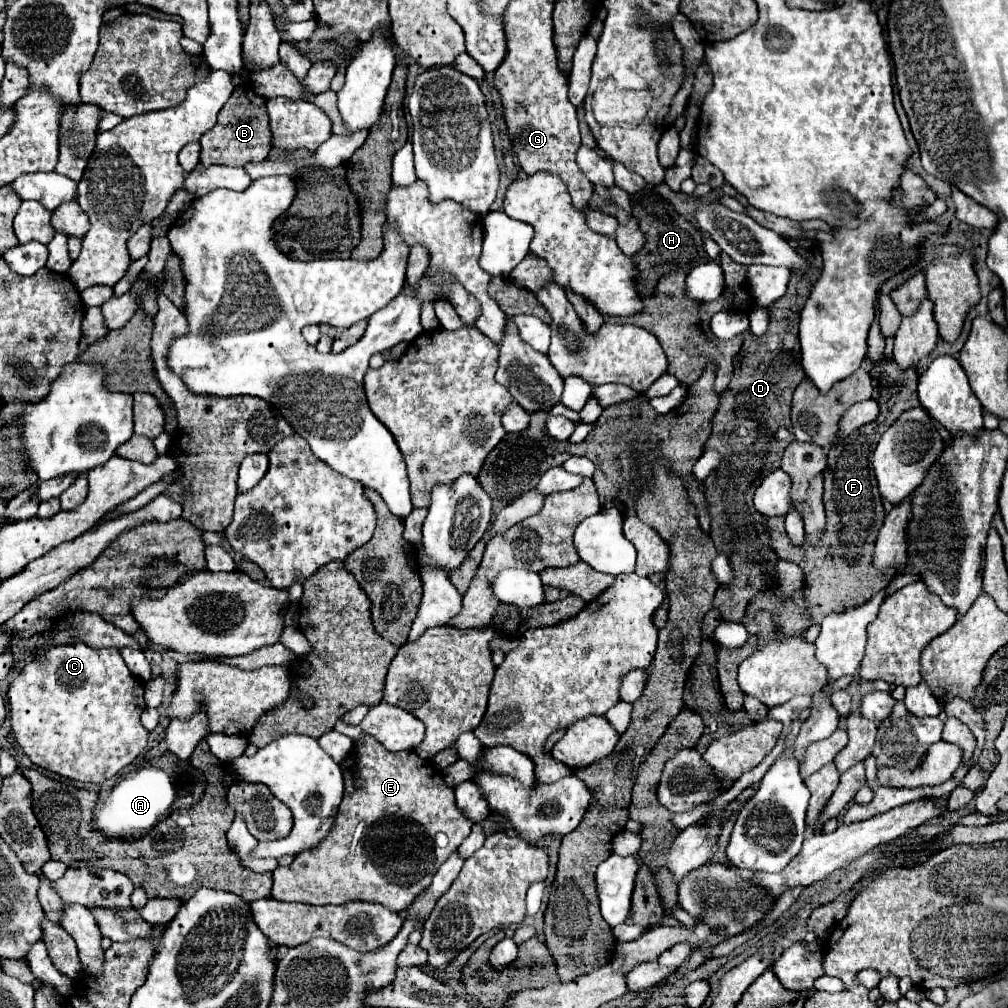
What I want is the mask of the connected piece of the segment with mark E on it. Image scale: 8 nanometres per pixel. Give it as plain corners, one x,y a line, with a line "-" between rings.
368,734
354,744
350,754
340,762
344,772
344,798
336,816
336,828
320,848
302,852
290,866
278,866
274,870
272,896
284,902
308,902
316,906
364,900
402,912
432,884
442,862
458,850
460,842
470,834
472,820
456,806
454,788
444,782
442,772
430,760
420,758
416,750
394,754

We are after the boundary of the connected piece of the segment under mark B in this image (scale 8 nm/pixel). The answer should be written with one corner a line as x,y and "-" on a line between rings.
244,82
244,84
236,86
230,100
220,110
216,126
200,138
200,144
202,144
200,164
204,168
208,168
214,164
246,166
248,162
262,162
262,160
266,160
266,156
272,148
270,142
272,142
272,132
268,126
264,98
258,98
258,94
252,90
250,82

